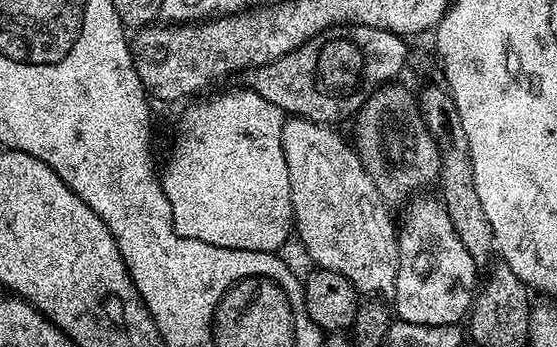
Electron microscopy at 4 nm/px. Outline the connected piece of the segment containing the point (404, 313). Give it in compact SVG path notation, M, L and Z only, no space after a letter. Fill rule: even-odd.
M422 195L409 198L397 230L398 274L394 280L392 309L396 317L398 312L397 320L408 325L458 325L474 304L480 269L472 255L468 255L468 247L460 243L446 204L437 196L418 196Z

